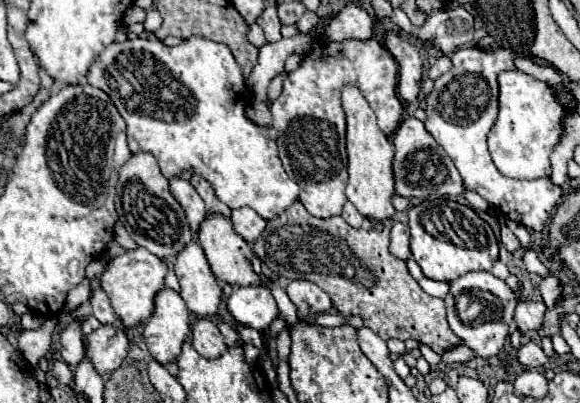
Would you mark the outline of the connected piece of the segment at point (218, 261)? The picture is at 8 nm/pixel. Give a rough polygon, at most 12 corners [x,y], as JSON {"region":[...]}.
{"region":[[204,219],[198,241],[216,279],[260,285],[230,219]]}

